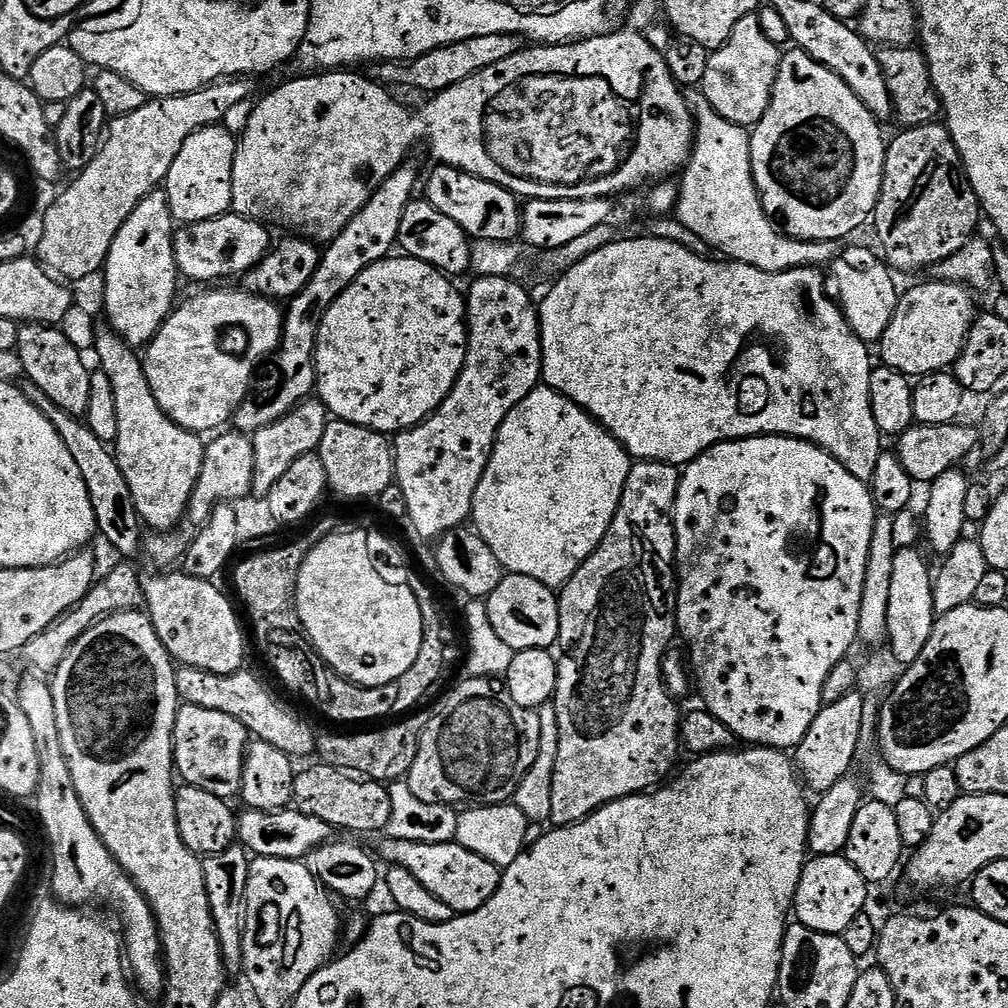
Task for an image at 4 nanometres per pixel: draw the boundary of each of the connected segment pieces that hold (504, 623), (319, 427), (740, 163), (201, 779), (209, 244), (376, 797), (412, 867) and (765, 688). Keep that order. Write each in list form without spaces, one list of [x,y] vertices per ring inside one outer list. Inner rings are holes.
[[[505,575],[504,580],[486,597],[489,620],[498,638],[515,653],[535,648],[551,649],[560,638],[560,602],[557,593],[534,578]]]
[[[309,398],[299,404],[293,411],[253,433],[252,445],[254,446],[254,478],[252,479],[251,495],[255,498],[267,499],[275,482],[282,478],[298,458],[310,452],[316,452],[321,444],[325,427],[330,419],[330,414],[323,403],[316,398]]]
[[[712,112],[710,118],[712,120],[700,120],[695,121],[696,126],[696,139],[692,146],[692,156],[689,158],[686,167],[683,169],[682,175],[678,180],[678,191],[676,194],[676,206],[674,209],[674,217],[689,232],[692,236],[697,236],[702,243],[708,248],[713,248],[713,253],[719,254],[721,257],[737,260],[740,264],[746,266],[754,266],[758,270],[763,272],[788,272],[791,268],[815,268],[817,266],[831,265],[832,261],[837,259],[838,252],[836,252],[837,245],[831,240],[795,240],[792,236],[785,234],[779,227],[774,225],[773,217],[769,216],[765,212],[762,202],[760,201],[760,191],[756,188],[756,183],[752,177],[752,141],[751,139],[744,138],[741,144],[736,144],[736,135],[738,135],[738,129],[736,125],[726,122],[726,118],[722,118],[722,114]]]
[[[181,703],[180,709],[176,711],[176,729],[172,743],[174,768],[179,779],[180,776],[184,779],[185,785],[201,788],[227,801],[231,801],[232,796],[239,797],[243,786],[244,757],[249,743],[248,729],[242,726],[242,722],[238,722],[238,718],[230,718],[230,714],[222,714],[222,710],[204,710],[202,706]]]
[[[225,214],[206,222],[194,222],[181,227],[175,233],[174,256],[181,277],[197,280],[200,286],[208,286],[211,280],[224,280],[227,276],[243,277],[270,251],[269,229],[248,216]]]
[[[316,762],[313,768],[302,771],[293,782],[294,807],[302,814],[310,814],[314,818],[322,818],[333,830],[345,828],[348,832],[381,832],[387,829],[391,818],[391,802],[388,788],[379,780],[370,780],[361,776],[359,772],[351,772],[338,766],[330,766],[323,762]]]
[[[391,838],[385,839],[385,844],[381,846],[380,852],[389,861],[389,865],[397,868],[410,870],[434,898],[446,902],[453,913],[463,914],[478,910],[488,899],[498,890],[501,869],[495,868],[486,858],[466,850],[458,842],[450,844],[426,845],[422,842],[400,841]]]
[[[749,436],[747,440],[725,440],[723,444],[716,444],[712,448],[707,448],[699,458],[691,460],[681,471],[674,509],[674,523],[676,525],[675,570],[678,577],[676,586],[676,626],[678,636],[681,641],[684,639],[684,644],[688,647],[688,656],[692,659],[690,668],[694,673],[695,687],[696,684],[700,687],[700,696],[704,699],[703,707],[710,714],[714,714],[714,718],[718,718],[718,722],[724,723],[725,726],[730,726],[730,730],[735,734],[737,741],[743,742],[748,746],[792,750],[802,742],[802,738],[806,738],[806,730],[810,730],[814,718],[820,713],[820,709],[824,704],[822,686],[826,682],[830,670],[834,670],[834,666],[838,666],[838,662],[842,662],[849,655],[848,651],[851,650],[852,643],[857,643],[860,635],[858,630],[860,603],[862,602],[862,590],[866,582],[866,562],[870,554],[870,538],[874,534],[877,515],[876,503],[872,500],[872,493],[865,481],[854,478],[854,474],[850,474],[850,470],[846,470],[846,466],[842,466],[842,462],[835,460],[829,452],[822,450],[817,444],[811,444],[808,440],[795,440],[793,436]],[[788,516],[792,516],[792,532],[788,532]]]

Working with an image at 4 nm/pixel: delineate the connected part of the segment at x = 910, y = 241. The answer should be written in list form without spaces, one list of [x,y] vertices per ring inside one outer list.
[[[933,122],[917,128],[904,128],[893,140],[891,137],[884,154],[884,181],[874,213],[876,236],[884,247],[882,256],[889,269],[897,273],[935,269],[946,258],[958,254],[958,250],[962,250],[962,246],[966,246],[966,242],[977,235],[976,227],[980,220],[982,224],[980,200],[968,181],[968,173],[960,160],[960,151],[954,146],[952,135],[943,123]]]

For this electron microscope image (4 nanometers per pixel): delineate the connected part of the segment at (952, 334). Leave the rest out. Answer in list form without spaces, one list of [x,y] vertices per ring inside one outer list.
[[[935,278],[929,280],[929,284],[916,284],[897,299],[894,318],[890,318],[890,326],[886,326],[886,334],[878,342],[883,367],[898,370],[909,378],[951,369],[978,316],[973,293],[965,285]]]

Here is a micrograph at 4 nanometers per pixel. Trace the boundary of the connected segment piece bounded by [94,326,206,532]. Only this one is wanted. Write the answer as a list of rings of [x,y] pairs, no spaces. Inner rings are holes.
[[[111,326],[97,327],[94,355],[100,359],[99,371],[104,372],[106,378],[110,378],[110,386],[114,386],[114,406],[118,410],[118,438],[114,445],[114,455],[126,478],[126,486],[130,486],[130,494],[134,494],[134,506],[141,521],[147,527],[149,524],[149,529],[171,532],[179,525],[176,524],[179,520],[185,519],[198,474],[202,474],[205,441],[200,441],[203,439],[197,433],[176,424],[164,412],[151,393],[141,353],[133,345],[127,344]]]

